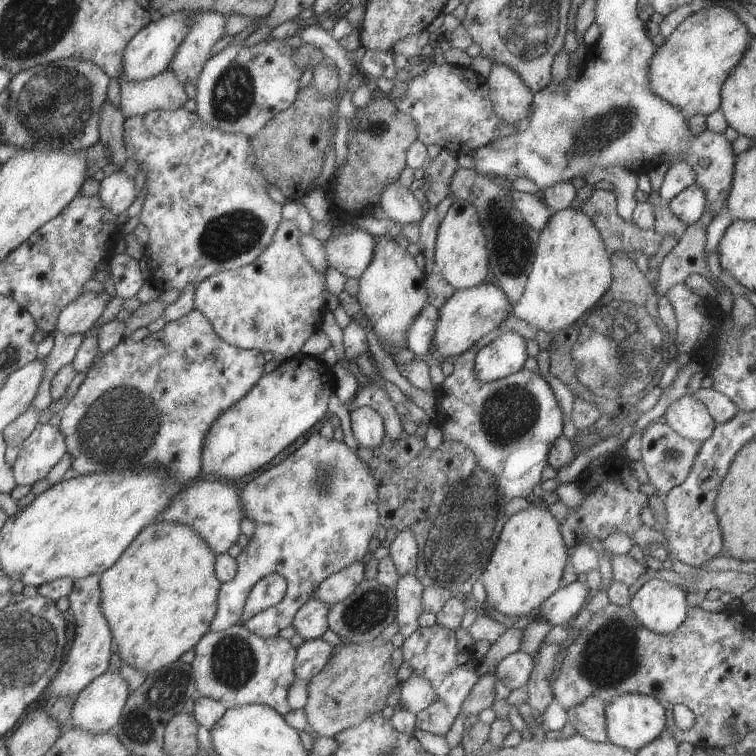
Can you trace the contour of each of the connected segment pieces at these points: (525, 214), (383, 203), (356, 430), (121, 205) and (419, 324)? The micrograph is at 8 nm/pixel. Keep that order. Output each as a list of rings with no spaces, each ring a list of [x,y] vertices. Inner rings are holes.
[[[508,185],[509,198],[513,202],[513,207],[523,218],[523,223],[531,226],[537,232],[549,222],[551,216],[547,206],[542,202],[539,194],[524,194],[517,192]]]
[[[398,181],[385,186],[380,196],[380,206],[385,217],[401,225],[411,222],[420,222],[424,216],[425,206],[419,204],[409,192]]]
[[[360,404],[350,411],[350,425],[353,438],[363,448],[379,448],[381,440],[385,438],[381,415],[371,407]]]
[[[122,170],[103,177],[98,185],[99,188],[95,195],[98,196],[103,208],[112,212],[116,217],[125,211],[135,199],[133,179]]]
[[[426,303],[405,332],[407,348],[417,358],[426,362],[428,362],[428,357],[431,357],[431,350],[434,350],[433,332],[435,332],[437,317],[438,310]]]

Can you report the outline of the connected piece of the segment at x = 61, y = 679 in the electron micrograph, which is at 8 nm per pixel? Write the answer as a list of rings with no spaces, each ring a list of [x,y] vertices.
[[[89,575],[72,581],[69,596],[69,609],[76,620],[76,635],[71,642],[71,648],[65,654],[65,660],[58,668],[57,674],[53,676],[50,687],[45,688],[45,699],[51,696],[76,696],[76,694],[89,684],[93,678],[103,674],[111,658],[111,630],[101,614],[101,590],[99,588],[99,576]]]

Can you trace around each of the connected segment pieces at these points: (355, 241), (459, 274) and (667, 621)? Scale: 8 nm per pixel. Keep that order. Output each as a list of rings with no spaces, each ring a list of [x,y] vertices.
[[[355,228],[351,232],[332,232],[322,242],[327,266],[343,274],[345,278],[359,279],[361,272],[373,260],[375,237]]]
[[[454,199],[437,230],[434,267],[443,276],[443,280],[455,288],[455,291],[478,286],[487,276],[485,236],[478,219],[477,210],[469,202]]]
[[[652,575],[635,592],[628,606],[644,628],[656,634],[668,634],[685,621],[688,610],[685,597],[679,586]]]

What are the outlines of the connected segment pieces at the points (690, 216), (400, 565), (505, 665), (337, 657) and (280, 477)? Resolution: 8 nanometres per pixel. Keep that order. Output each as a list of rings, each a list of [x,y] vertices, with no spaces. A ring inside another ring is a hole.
[[[694,183],[667,203],[671,212],[686,226],[699,221],[705,209],[705,192]]]
[[[399,529],[389,544],[389,556],[399,575],[414,574],[417,563],[417,542],[407,529]]]
[[[521,650],[498,661],[494,670],[497,679],[510,691],[524,688],[534,666],[534,658]]]
[[[380,637],[359,644],[334,643],[333,654],[327,664],[306,682],[307,702],[303,710],[307,724],[319,737],[332,738],[351,726],[361,724],[365,718],[385,707],[392,684],[399,685],[394,679],[398,669],[391,662],[392,650],[391,642]]]
[[[311,434],[295,452],[289,454],[277,466],[263,470],[240,491],[241,504],[245,517],[253,522],[255,530],[247,545],[236,557],[236,573],[233,580],[220,583],[217,595],[216,613],[209,623],[209,631],[221,631],[233,625],[243,624],[249,632],[260,637],[277,635],[281,628],[292,624],[295,612],[307,600],[325,578],[363,558],[371,538],[380,527],[377,512],[377,482],[371,478],[369,468],[357,458],[357,454],[347,448],[343,441],[326,440],[321,434]],[[267,574],[281,575],[286,580],[285,594],[282,599],[265,610],[254,614],[246,621],[240,621],[243,603],[257,580]]]

